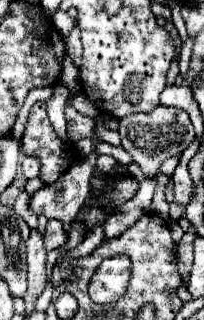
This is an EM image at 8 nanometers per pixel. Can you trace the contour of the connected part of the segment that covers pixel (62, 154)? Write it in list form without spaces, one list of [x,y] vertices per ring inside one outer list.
[[[37,102],[31,108],[21,138],[21,148],[25,156],[39,158],[39,178],[43,180],[43,184],[53,184],[79,158],[77,154],[73,154],[73,142],[65,142],[55,134],[43,102]]]

